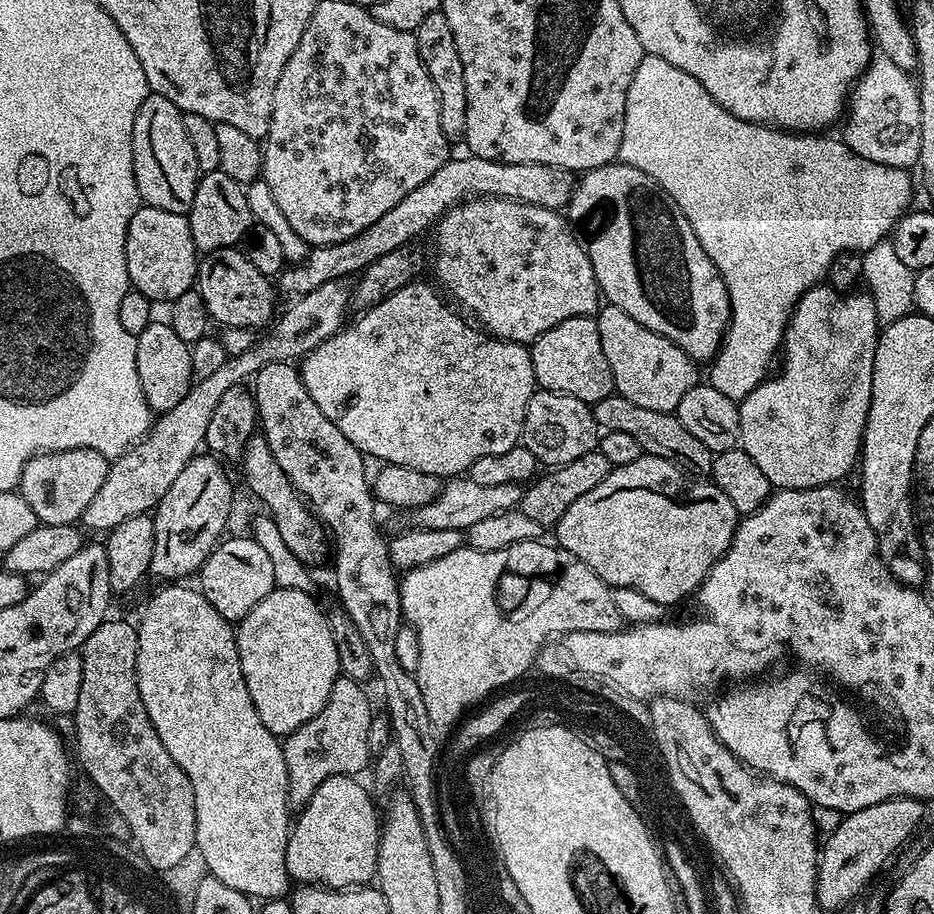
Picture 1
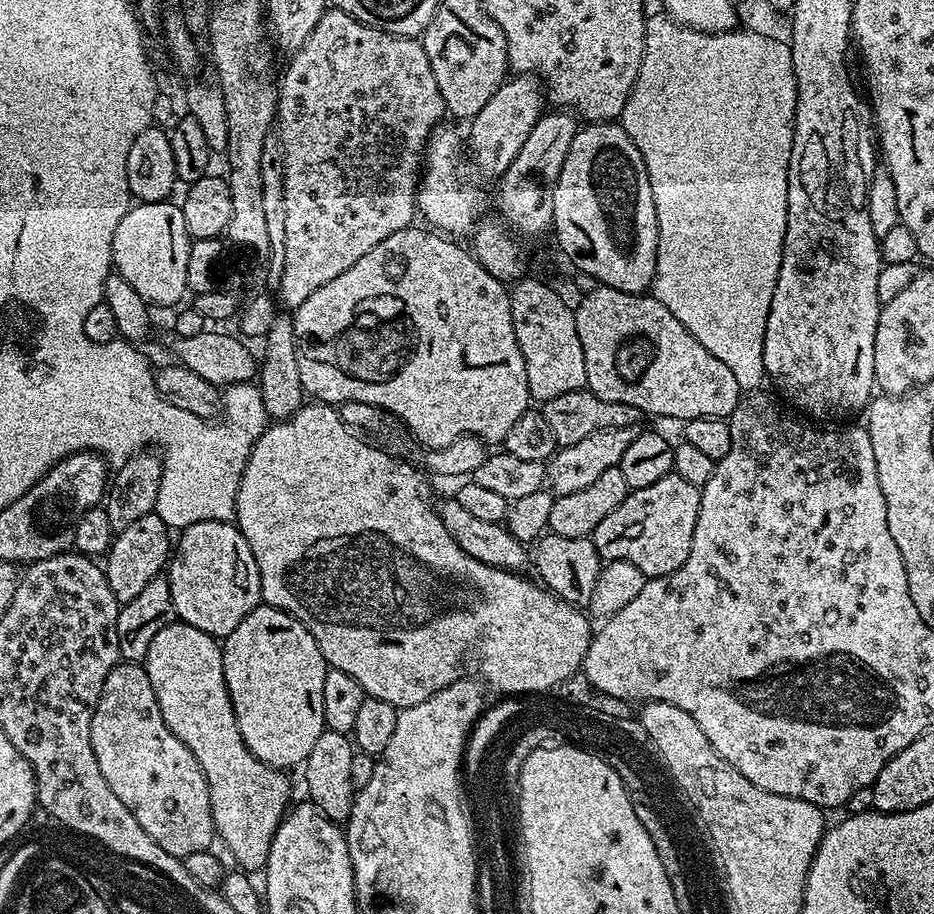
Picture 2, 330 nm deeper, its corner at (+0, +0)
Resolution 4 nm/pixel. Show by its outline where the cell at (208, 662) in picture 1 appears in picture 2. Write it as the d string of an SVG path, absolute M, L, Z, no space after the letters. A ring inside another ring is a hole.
M169 622L154 634L150 641L150 650L146 650L143 661L146 674L150 678L150 686L154 686L154 698L158 698L158 710L162 710L162 718L166 726L186 746L194 758L198 758L198 766L202 766L202 774L206 774L206 782L210 790L210 806L216 827L216 836L228 847L228 852L237 860L243 871L252 874L263 869L268 863L270 844L278 826L289 811L288 799L292 796L292 788L283 771L271 768L266 762L254 758L238 730L238 722L234 718L234 710L230 702L230 694L224 677L224 653L217 637L198 630L198 626L190 626L183 622Z

